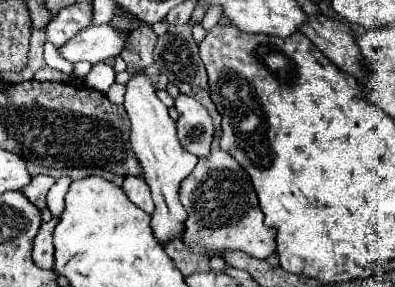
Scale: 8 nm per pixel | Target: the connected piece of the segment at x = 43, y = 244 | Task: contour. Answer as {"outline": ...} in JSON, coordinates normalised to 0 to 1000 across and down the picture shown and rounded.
{"outline":[[[129,760],[124,774],[104,780],[84,836],[78,892],[99,934],[119,934],[119,941],[134,934],[134,829],[129,822],[134,822],[139,780],[144,780],[144,760]]]}

